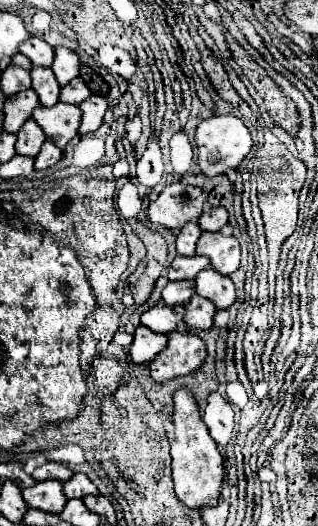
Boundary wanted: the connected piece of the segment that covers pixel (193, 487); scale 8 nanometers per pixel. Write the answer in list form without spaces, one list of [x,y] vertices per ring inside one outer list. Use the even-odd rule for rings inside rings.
[[[178,388],[172,398],[174,398],[174,410],[172,410],[174,430],[168,432],[168,442],[172,454],[172,478],[174,478],[176,496],[180,498],[180,502],[184,502],[190,508],[216,506],[224,476],[222,454],[218,452],[216,442],[208,434],[208,428],[198,414],[198,404],[192,392],[188,388]]]

